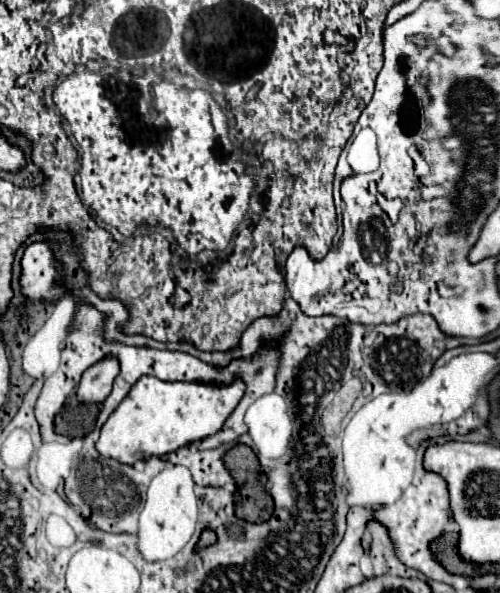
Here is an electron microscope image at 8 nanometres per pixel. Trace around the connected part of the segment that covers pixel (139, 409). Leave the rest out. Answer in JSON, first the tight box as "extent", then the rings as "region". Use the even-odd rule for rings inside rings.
{"extent":[96,375,242,465],"region":[[[144,375],[104,423],[96,449],[102,457],[126,465],[134,465],[148,457],[164,457],[182,445],[218,433],[242,395],[242,381],[234,381],[228,387],[212,387],[202,383],[168,383],[152,375]]]}

